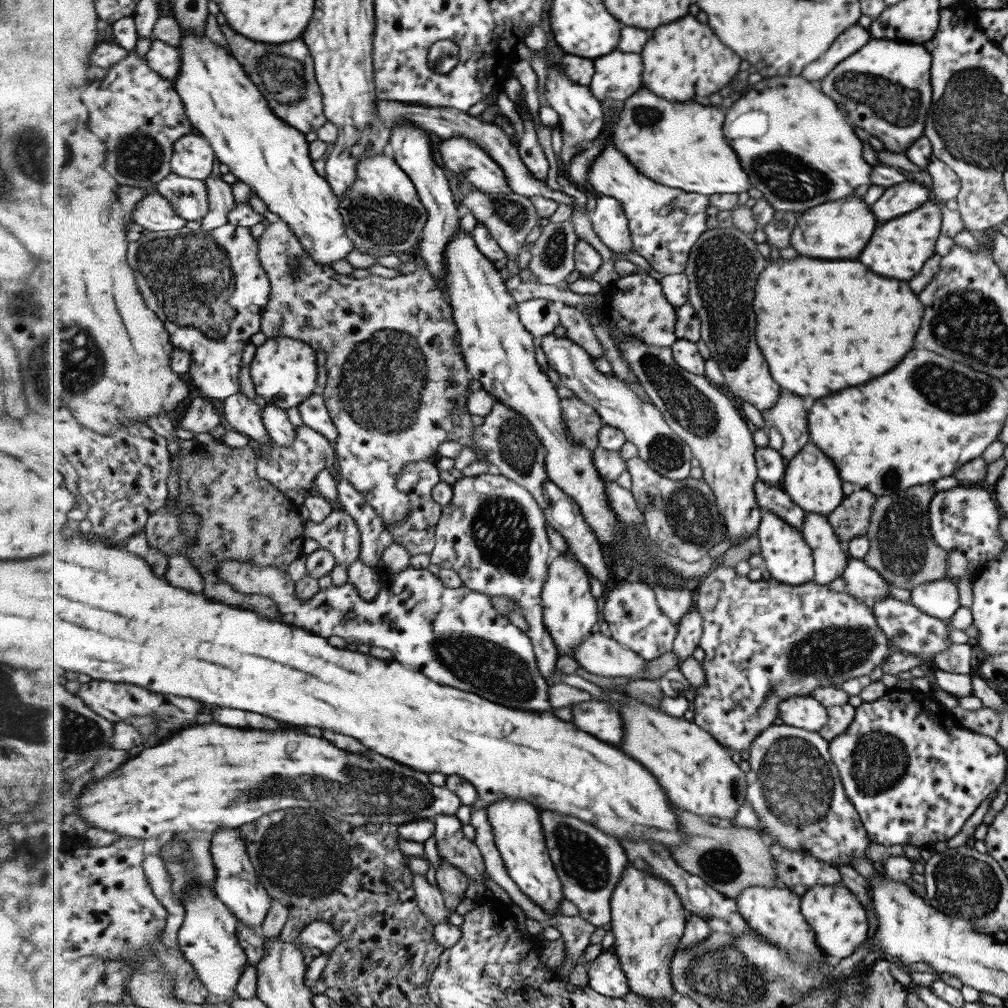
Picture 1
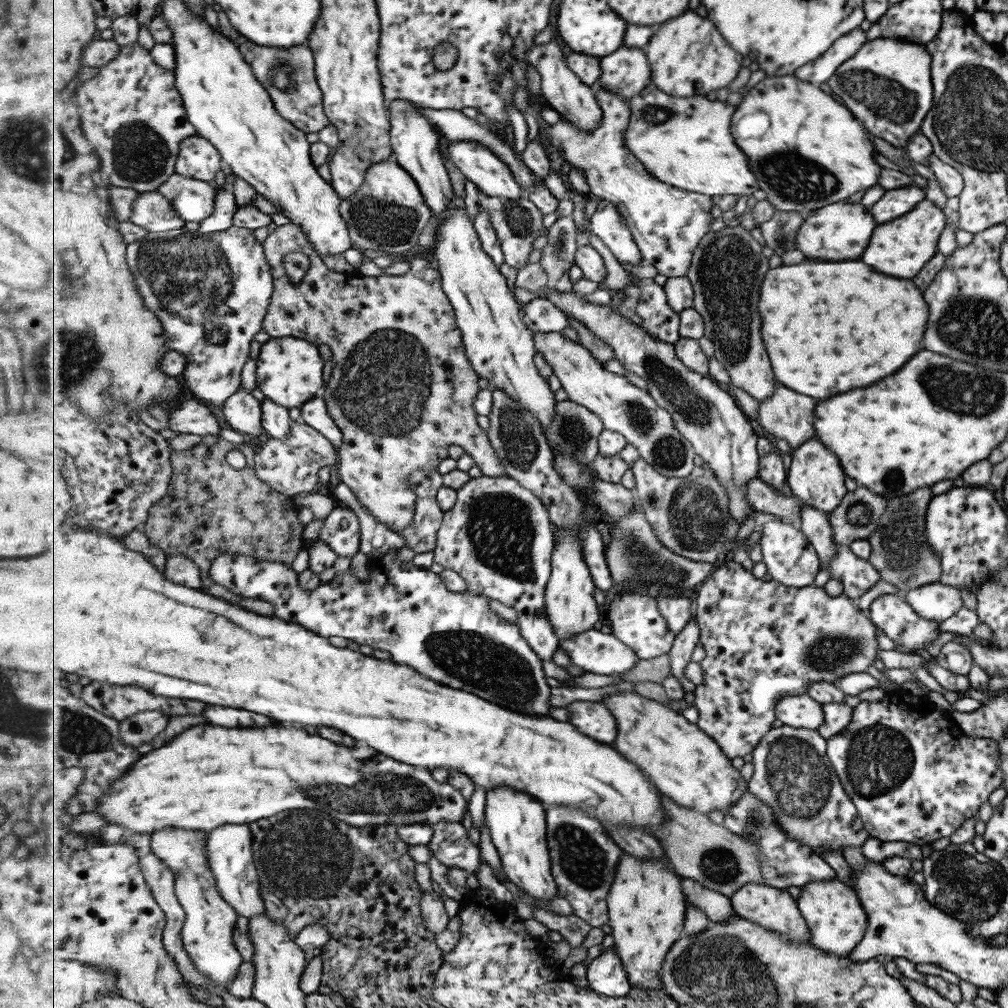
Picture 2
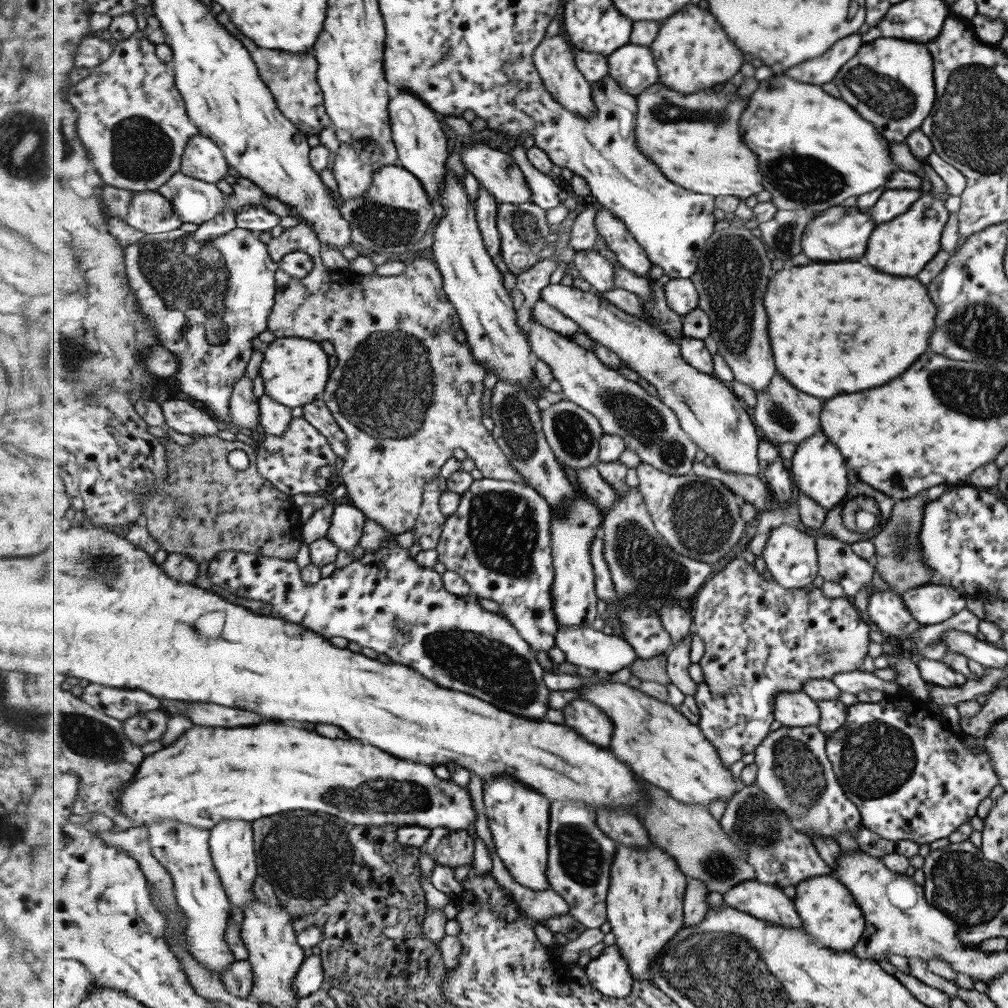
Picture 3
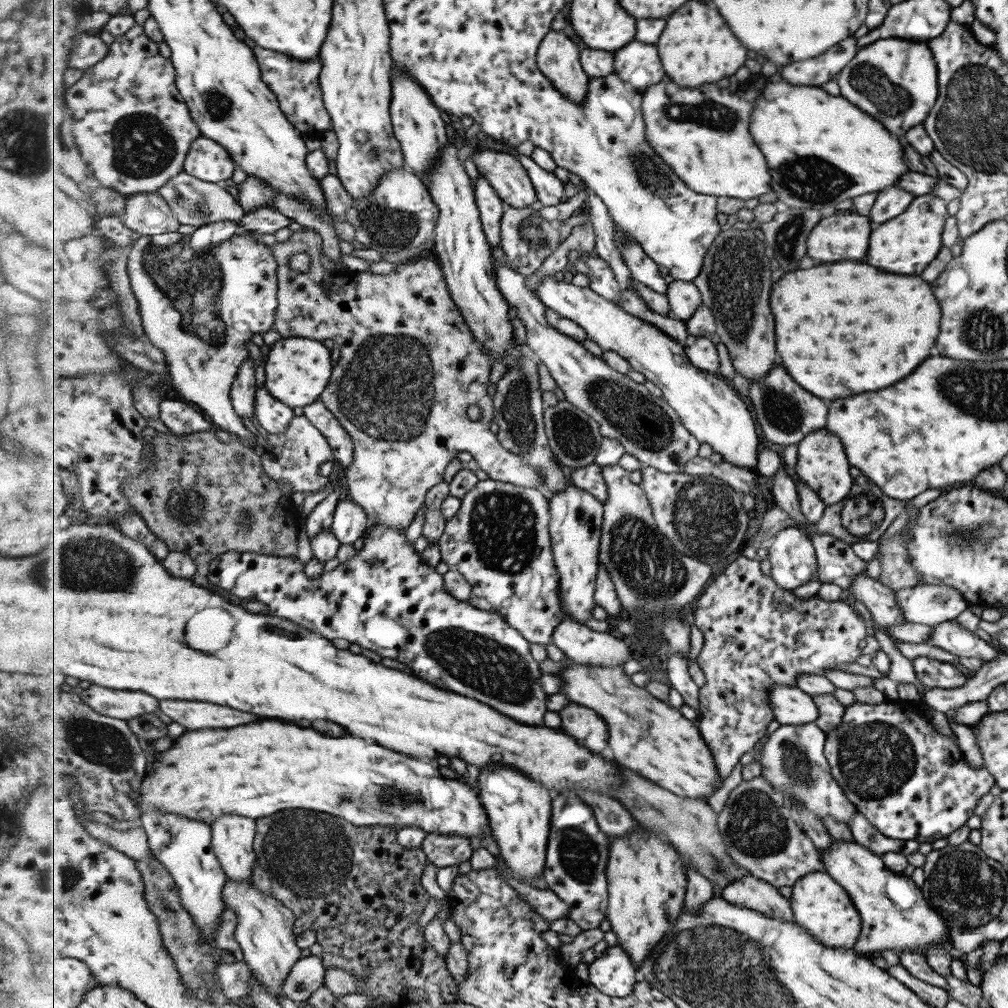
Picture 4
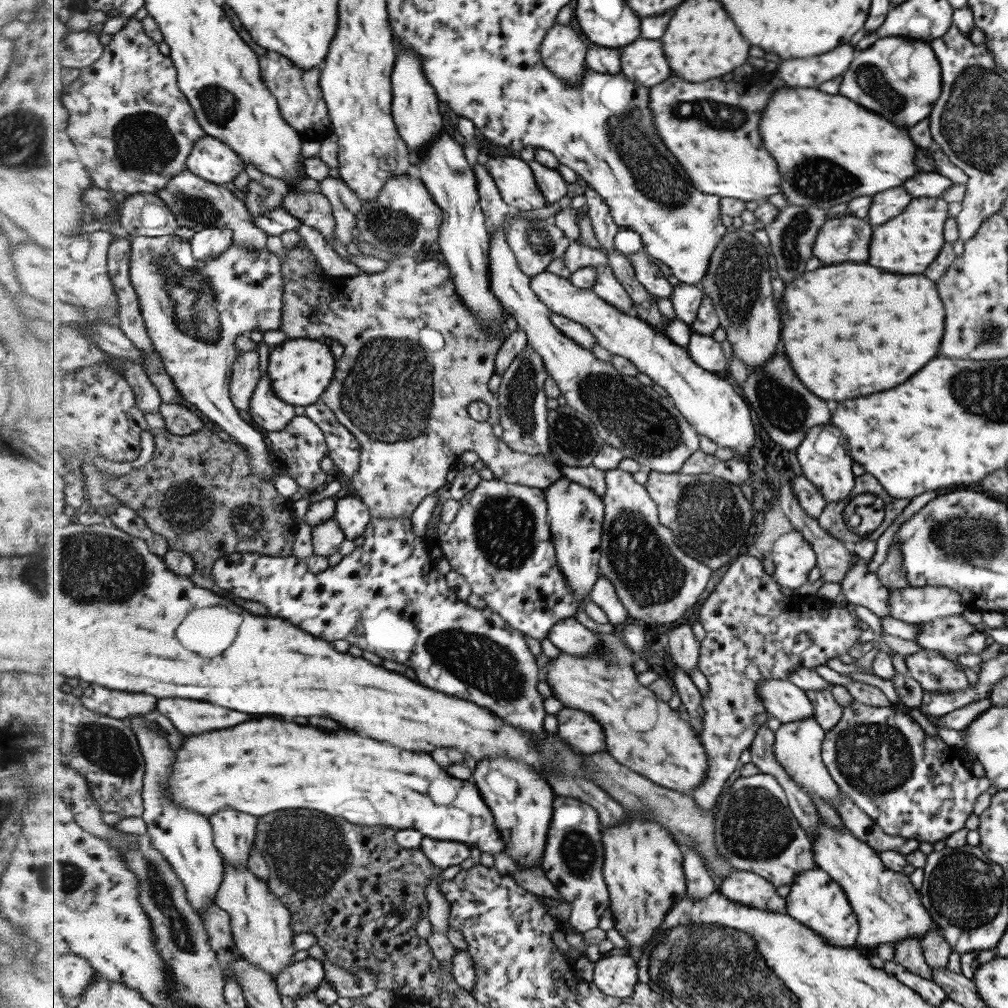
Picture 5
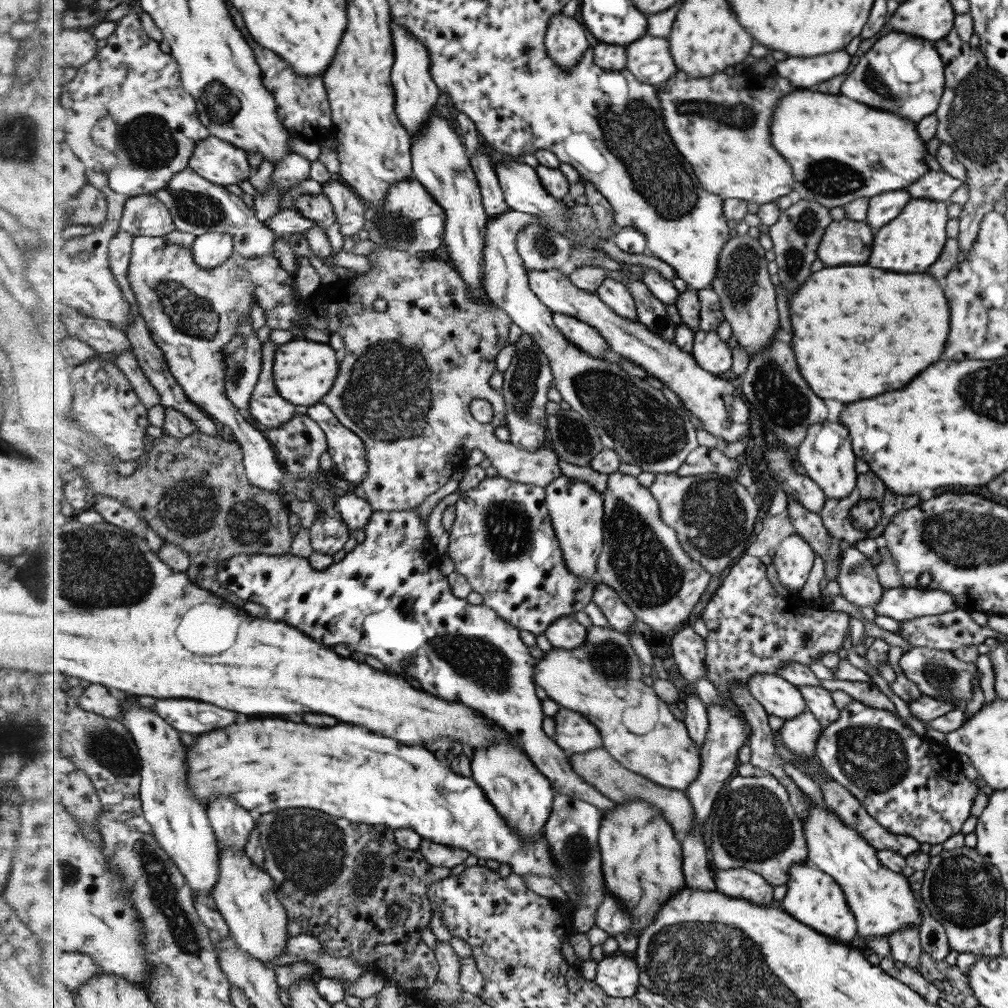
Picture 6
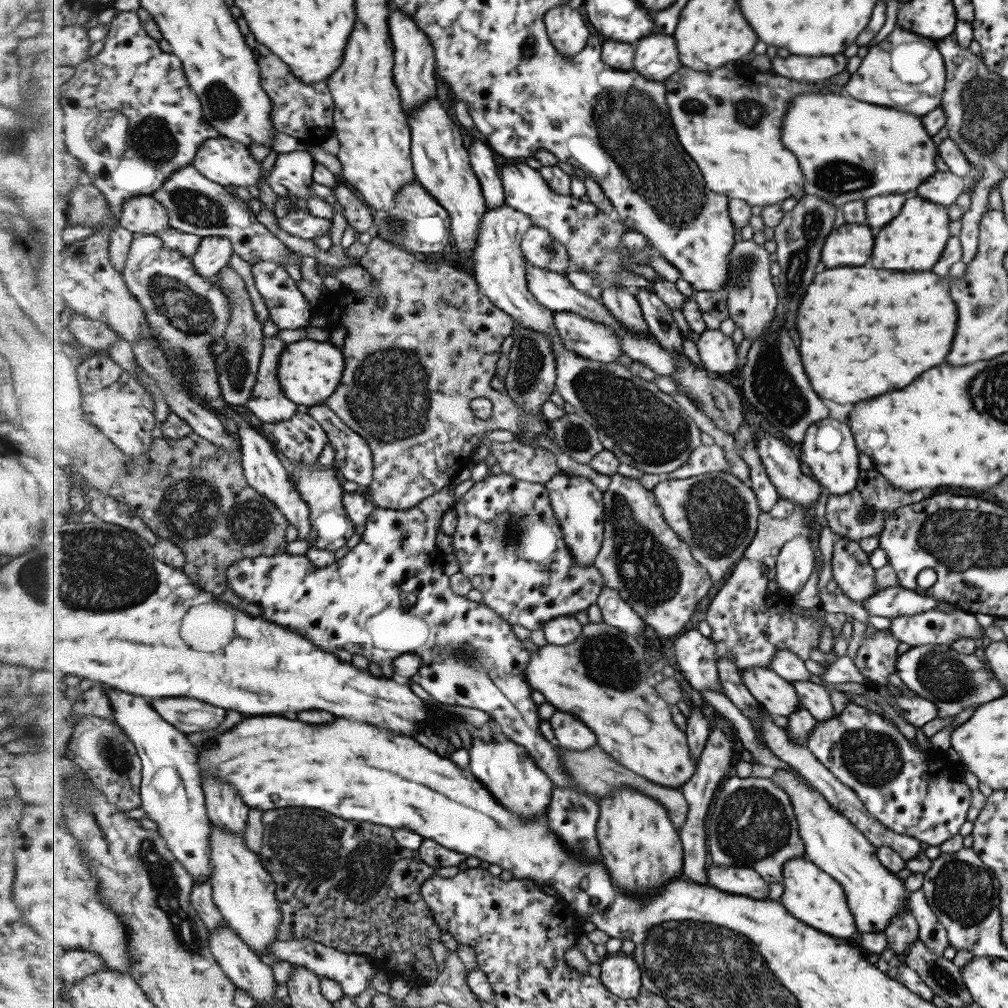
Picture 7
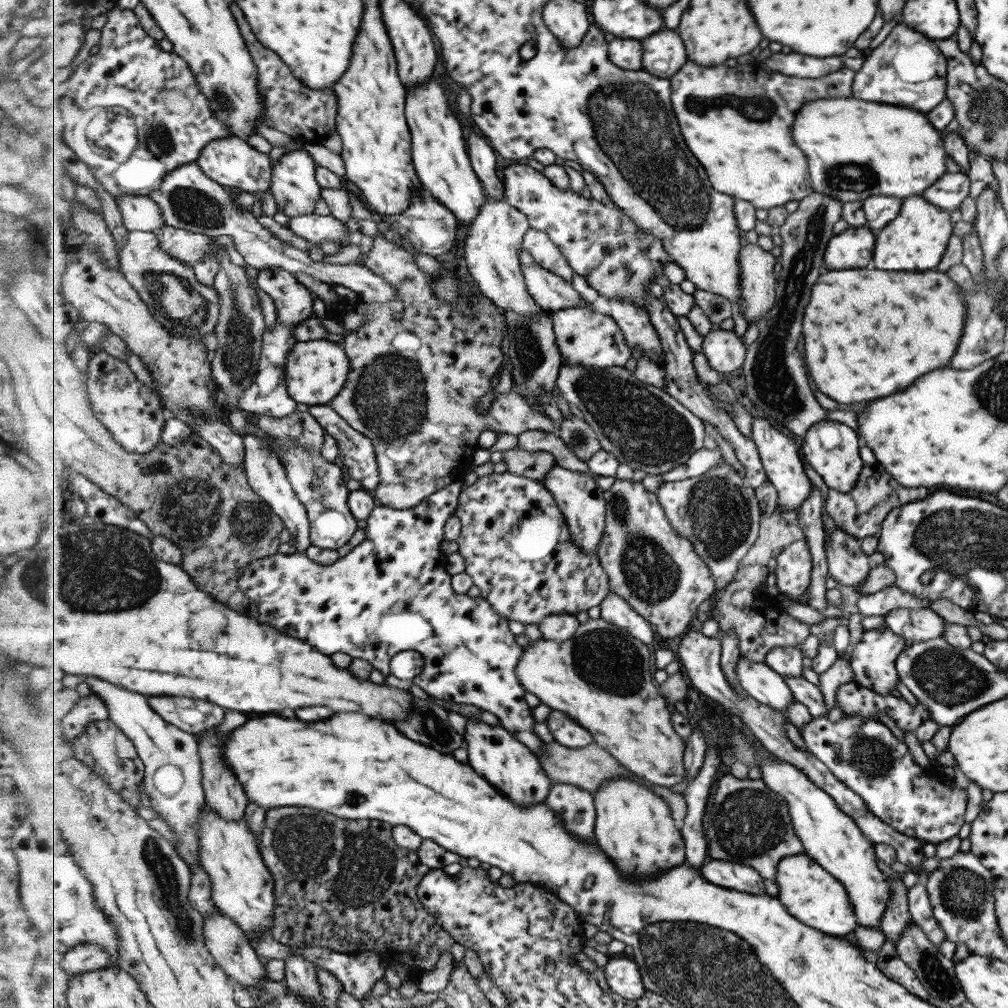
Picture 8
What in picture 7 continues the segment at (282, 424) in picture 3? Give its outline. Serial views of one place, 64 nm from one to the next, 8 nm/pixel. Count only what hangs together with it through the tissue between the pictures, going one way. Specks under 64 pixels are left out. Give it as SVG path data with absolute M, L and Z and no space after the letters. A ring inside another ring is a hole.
M279 334L264 338L264 352L257 385L246 404L256 423L283 422L298 413L297 404L283 393L278 377L278 368L281 367L281 358L286 350L287 343L279 339Z

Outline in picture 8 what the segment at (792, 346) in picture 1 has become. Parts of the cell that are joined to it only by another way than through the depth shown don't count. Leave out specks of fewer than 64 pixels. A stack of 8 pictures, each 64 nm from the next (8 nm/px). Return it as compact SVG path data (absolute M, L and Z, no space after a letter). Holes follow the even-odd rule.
M833 270L833 272L827 272L827 274L821 274L815 282L815 286L811 288L811 302L805 310L805 324L803 324L803 334L805 334L805 350L807 350L807 366L811 370L811 378L815 382L815 388L819 392L823 392L825 396L836 403L849 404L849 402L867 402L867 400L875 400L875 398L883 398L883 396L889 396L893 392L897 392L897 386L899 390L907 388L917 376L923 376L925 372L929 370L935 370L935 368L943 368L947 366L949 358L953 356L955 352L955 344L961 336L961 328L963 328L963 314L965 314L965 308L963 308L963 301L960 297L960 291L956 284L949 280L946 274L941 272L931 272L931 270L925 270L925 272L903 272L903 274L891 274L891 270Z

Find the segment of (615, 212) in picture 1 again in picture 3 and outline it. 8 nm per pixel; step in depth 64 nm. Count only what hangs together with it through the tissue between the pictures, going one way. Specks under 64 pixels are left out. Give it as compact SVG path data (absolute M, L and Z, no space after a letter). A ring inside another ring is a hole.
M601 209L596 214L596 225L598 228L598 233L604 236L607 246L616 254L618 262L622 264L623 267L627 268L631 272L638 274L640 277L655 281L656 279L649 278L649 270L654 264L650 259L650 256L645 252L645 249L639 241L633 236L632 232L626 227L626 224L611 210L611 209Z

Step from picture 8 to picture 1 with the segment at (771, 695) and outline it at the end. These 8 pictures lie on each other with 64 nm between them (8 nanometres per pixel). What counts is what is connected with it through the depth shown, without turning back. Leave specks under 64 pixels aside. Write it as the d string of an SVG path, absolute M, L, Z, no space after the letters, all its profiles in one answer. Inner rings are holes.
M810 696L793 697L780 704L780 718L785 724L818 732L825 726L826 707Z

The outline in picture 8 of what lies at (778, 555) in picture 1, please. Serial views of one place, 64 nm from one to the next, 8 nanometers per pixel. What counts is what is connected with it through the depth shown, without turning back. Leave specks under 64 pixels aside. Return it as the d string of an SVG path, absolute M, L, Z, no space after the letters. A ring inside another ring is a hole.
M806 539L786 546L778 556L776 577L780 592L797 601L810 588L811 551Z

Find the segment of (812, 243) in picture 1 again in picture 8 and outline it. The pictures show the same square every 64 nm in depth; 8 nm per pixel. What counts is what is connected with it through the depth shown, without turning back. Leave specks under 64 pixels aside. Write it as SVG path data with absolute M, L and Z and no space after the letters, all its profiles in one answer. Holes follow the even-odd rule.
M848 226L840 233L831 235L822 259L827 270L865 268L873 252L873 234L867 228Z

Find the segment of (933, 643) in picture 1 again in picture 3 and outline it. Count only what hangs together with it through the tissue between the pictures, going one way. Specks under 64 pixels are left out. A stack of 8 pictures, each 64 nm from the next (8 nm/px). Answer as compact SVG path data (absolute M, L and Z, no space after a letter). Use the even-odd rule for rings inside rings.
M889 588L873 591L867 598L869 620L885 636L903 640L919 628L920 624L912 618L909 610L901 604L901 596Z

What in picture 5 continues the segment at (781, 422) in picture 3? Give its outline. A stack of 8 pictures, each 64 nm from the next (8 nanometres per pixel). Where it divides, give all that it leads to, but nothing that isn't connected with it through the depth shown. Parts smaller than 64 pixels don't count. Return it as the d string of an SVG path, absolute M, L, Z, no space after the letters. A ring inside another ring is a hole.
M777 354L771 360L771 366L765 363L763 367L748 370L747 376L742 386L743 392L751 406L755 406L757 419L777 445L795 450L806 439L809 430L830 419L825 402L813 396L811 390L797 378L785 354Z

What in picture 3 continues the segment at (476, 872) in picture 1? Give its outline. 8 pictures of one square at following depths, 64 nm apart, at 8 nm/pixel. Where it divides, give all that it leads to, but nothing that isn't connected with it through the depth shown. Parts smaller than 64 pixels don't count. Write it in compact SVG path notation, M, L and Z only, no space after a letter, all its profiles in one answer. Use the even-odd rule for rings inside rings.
M435 828L423 850L429 853L435 862L442 866L467 866L475 860L475 842L467 830L449 830Z

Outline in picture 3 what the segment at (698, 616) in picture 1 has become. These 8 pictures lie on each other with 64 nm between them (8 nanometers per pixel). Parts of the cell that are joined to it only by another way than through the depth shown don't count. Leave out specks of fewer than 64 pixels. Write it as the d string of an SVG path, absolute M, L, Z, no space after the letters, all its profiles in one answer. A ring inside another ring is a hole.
M693 628L691 632L674 645L672 651L668 654L668 667L671 683L679 687L687 696L697 694L700 685L691 678L689 669L692 665L691 649L694 637Z

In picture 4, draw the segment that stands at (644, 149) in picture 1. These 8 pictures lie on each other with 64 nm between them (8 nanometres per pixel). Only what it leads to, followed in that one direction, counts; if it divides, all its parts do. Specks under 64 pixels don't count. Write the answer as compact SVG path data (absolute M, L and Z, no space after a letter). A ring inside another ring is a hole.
M666 77L643 92L642 112L647 121L646 139L691 190L716 197L730 196L743 200L759 198L761 194L773 191L770 166L749 132L749 122L759 92L762 90L735 89L729 86L723 89L713 82L699 88L689 88L679 86Z

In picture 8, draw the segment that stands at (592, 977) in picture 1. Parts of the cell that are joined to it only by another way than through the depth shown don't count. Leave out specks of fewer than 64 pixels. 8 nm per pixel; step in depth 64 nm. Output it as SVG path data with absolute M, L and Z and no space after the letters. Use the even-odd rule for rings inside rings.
M611 957L604 972L608 986L623 998L639 1000L647 992L642 969L633 957Z

